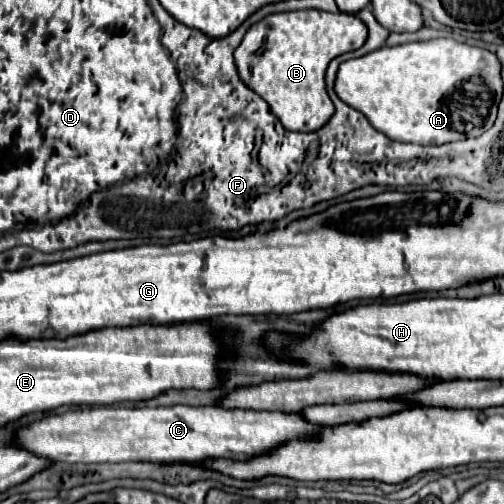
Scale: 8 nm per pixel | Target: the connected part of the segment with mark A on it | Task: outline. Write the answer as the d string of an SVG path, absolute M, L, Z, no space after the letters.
M436 38L384 46L340 64L336 94L368 116L370 124L396 142L440 146L476 138L492 128L502 100L502 64L484 48Z

